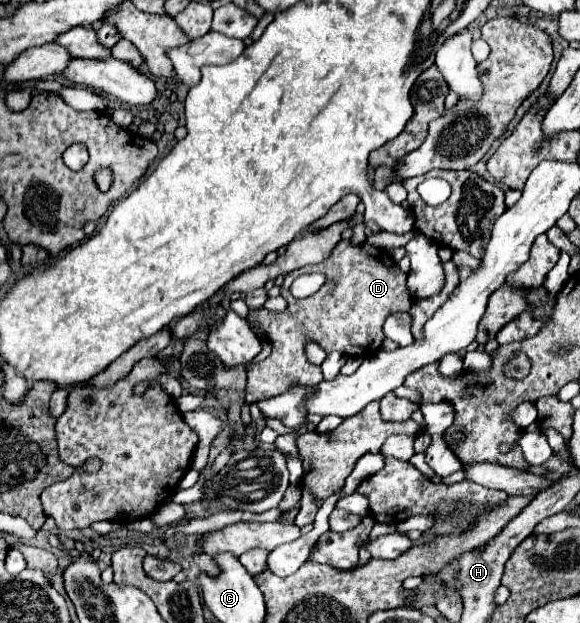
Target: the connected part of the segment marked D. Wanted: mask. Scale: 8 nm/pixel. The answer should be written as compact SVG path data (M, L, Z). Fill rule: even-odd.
M342 239L334 251L330 253L330 257L326 257L326 261L322 261L320 265L310 265L302 267L302 269L294 270L284 279L282 285L282 297L288 301L288 309L282 313L274 313L268 309L258 309L248 313L247 321L253 329L256 327L262 329L262 339L266 339L272 345L272 353L270 357L266 357L264 361L250 361L246 363L246 373L248 373L248 387L246 387L246 401L254 403L260 399L268 399L268 397L276 397L286 393L288 389L292 389L294 385L298 387L312 387L318 385L318 381L322 381L322 371L320 367L312 365L306 355L304 355L304 345L308 339L316 341L320 347L324 347L324 351L340 351L346 353L348 357L372 357L382 341L384 341L384 333L382 333L382 323L390 313L396 311L408 311L410 309L410 295L408 295L408 287L406 287L406 273L402 273L398 269L398 265L392 261L392 257L372 245L360 245L360 247L352 247L350 241ZM312 271L320 271L326 275L326 283L310 297L306 299L296 299L290 293L290 285L296 277Z

